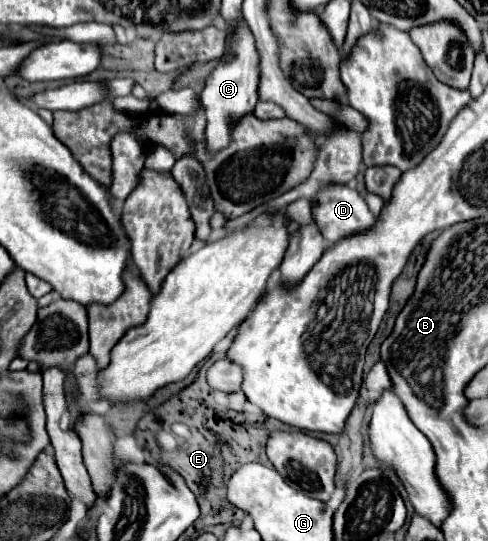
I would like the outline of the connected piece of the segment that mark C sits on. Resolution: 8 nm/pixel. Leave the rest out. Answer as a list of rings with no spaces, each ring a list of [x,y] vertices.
[[[242,19],[236,27],[226,29],[226,53],[232,55],[232,59],[222,61],[216,65],[214,73],[206,79],[206,89],[202,89],[200,99],[206,109],[206,143],[210,151],[220,151],[230,143],[230,129],[232,125],[242,119],[246,113],[254,109],[258,103],[258,49],[254,45],[254,35],[250,33],[248,23]]]

